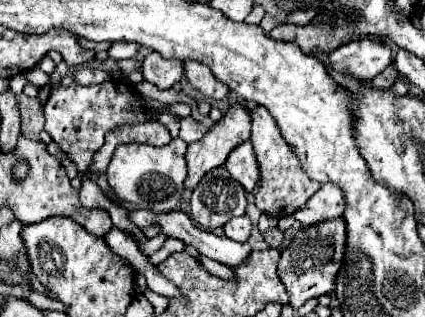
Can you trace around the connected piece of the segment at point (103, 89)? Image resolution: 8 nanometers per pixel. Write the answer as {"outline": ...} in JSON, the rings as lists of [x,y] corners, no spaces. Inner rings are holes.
{"outline":[[[113,80],[91,86],[53,84],[45,102],[45,132],[49,132],[59,148],[77,164],[81,174],[87,172],[93,152],[101,148],[103,138],[109,130],[141,122],[145,122],[143,104],[137,98],[137,90],[125,82],[123,88]]]}

